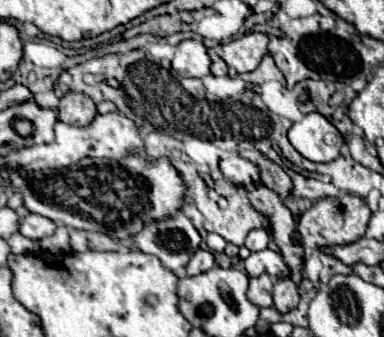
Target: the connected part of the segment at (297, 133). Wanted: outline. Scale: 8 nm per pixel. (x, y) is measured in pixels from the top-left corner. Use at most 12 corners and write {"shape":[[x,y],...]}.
{"shape":[[311,112],[289,128],[289,142],[311,162],[339,156],[343,136]]}

